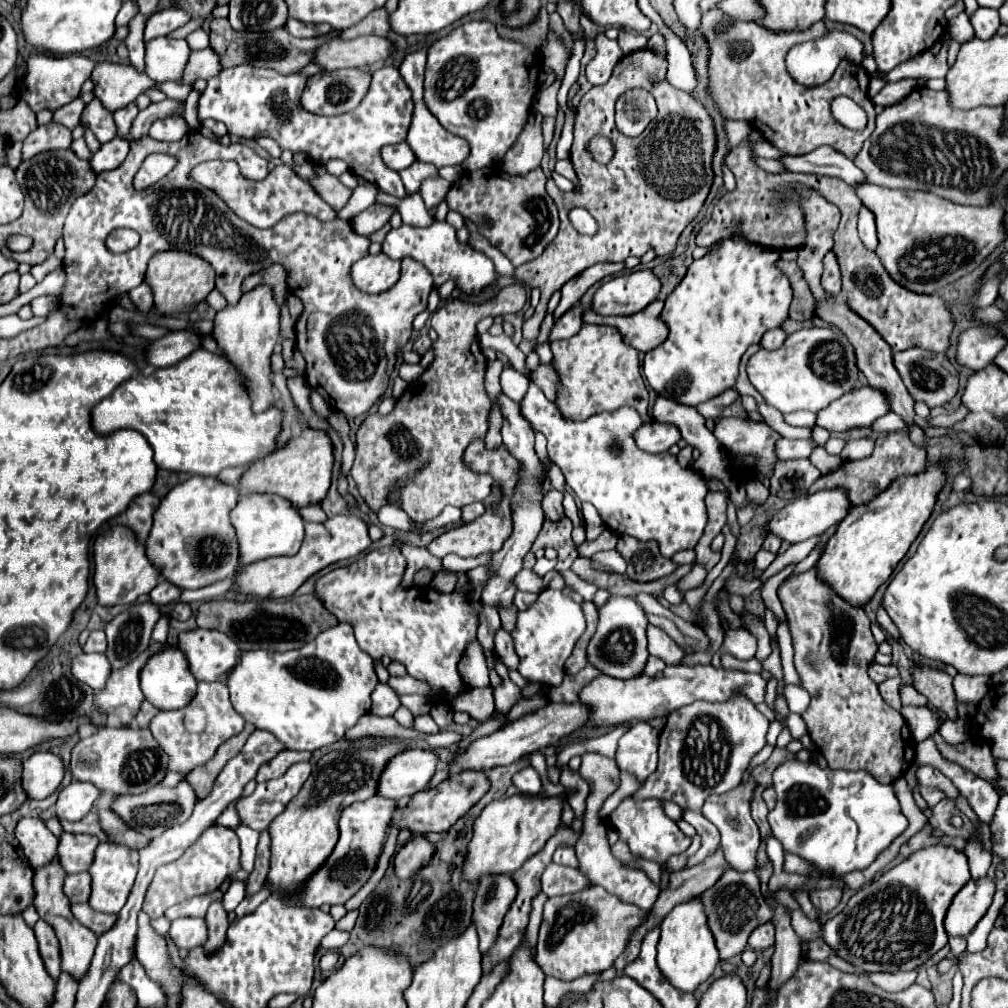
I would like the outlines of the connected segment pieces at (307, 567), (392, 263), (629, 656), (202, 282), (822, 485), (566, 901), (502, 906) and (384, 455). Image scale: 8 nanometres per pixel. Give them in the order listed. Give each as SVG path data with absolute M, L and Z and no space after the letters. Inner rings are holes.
M334 516L324 524L305 524L305 540L301 550L295 556L281 556L281 558L267 558L255 564L245 566L241 572L235 572L235 588L233 592L253 594L257 598L287 598L293 596L295 590L305 584L307 578L317 574L319 570L349 560L371 546L369 526L357 516Z
M377 254L365 256L355 262L351 268L351 280L361 292L379 294L389 290L399 280L399 272L401 272L399 260L393 260L385 254Z
M611 596L605 606L599 608L599 624L593 640L589 642L587 654L589 664L599 668L603 674L613 678L633 678L639 676L645 668L645 662L649 658L647 652L647 616L641 604L637 604L635 598L621 598Z
M159 252L149 262L145 282L153 290L155 310L159 310L161 314L185 314L195 310L195 306L203 302L215 288L215 272L199 256L191 256L187 252Z
M887 432L883 436L877 438L875 450L871 456L863 458L863 460L845 460L839 470L829 472L819 476L819 480L815 480L809 488L809 492L817 492L817 490L825 490L825 488L835 488L835 486L845 486L849 492L849 500L853 506L869 502L871 498L875 498L879 492L883 492L897 476L903 474L917 474L921 470L925 470L925 462L927 462L927 452L923 448L917 448L909 436L905 432Z
M593 886L585 892L549 898L545 902L543 922L539 928L537 964L545 976L573 982L585 974L599 974L625 952L629 944L629 932L645 920L645 912L635 904L625 904L617 896L607 894L601 886Z
M487 876L477 884L473 902L473 924L479 932L479 950L485 954L497 940L501 920L517 896L517 886L511 876Z
M511 284L499 288L497 294L485 304L471 304L455 298L445 300L439 310L433 312L431 326L437 330L437 340L431 344L435 352L431 366L407 386L391 414L369 414L357 432L357 458L351 468L351 476L357 482L365 504L375 514L383 506L391 504L391 494L397 496L397 504L415 522L425 522L439 516L449 504L463 508L489 496L493 478L477 474L463 464L463 452L469 442L485 438L489 430L487 416L493 406L483 384L487 360L479 346L476 325L485 316L515 314L523 310L525 302L525 286ZM421 390L427 392L423 402ZM421 452L425 460L423 470Z

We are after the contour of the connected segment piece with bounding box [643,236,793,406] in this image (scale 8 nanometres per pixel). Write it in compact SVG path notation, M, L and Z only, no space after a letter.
M731 236L717 242L715 252L691 264L683 282L665 300L663 320L669 324L669 336L661 346L647 352L643 360L643 374L659 396L675 400L679 404L697 406L735 386L743 352L751 344L757 344L769 328L779 328L789 316L793 290L789 280L775 266L777 260L777 250L749 244L743 236Z

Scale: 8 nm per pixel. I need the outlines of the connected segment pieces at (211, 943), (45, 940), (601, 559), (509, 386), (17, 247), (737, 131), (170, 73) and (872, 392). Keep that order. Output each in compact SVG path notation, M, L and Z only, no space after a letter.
M217 900L217 902L213 902L209 906L207 916L205 916L205 922L207 922L207 928L209 928L209 938L205 942L205 950L207 952L215 952L225 942L225 932L229 928L227 912L225 912L221 900Z
M39 920L33 930L35 930L37 942L39 942L41 958L45 960L45 970L49 972L49 976L57 978L61 974L61 970L59 970L59 944L57 944L57 936L53 936L53 928L49 928L49 924L45 924L43 920Z
M609 550L609 552L597 552L597 554L593 556L593 560L595 560L597 564L601 564L601 566L611 568L613 572L619 572L619 574L623 574L623 572L625 572L625 568L627 568L627 564L625 564L623 556L621 556L617 550Z
M505 368L503 370L503 374L501 374L501 388L511 400L521 402L525 392L527 392L527 386L529 386L529 380L525 376L521 376L515 368Z
M11 236L7 242L7 248L11 252L24 252L31 248L33 244L29 236Z
M729 120L727 122L727 136L729 136L731 148L737 146L741 140L745 140L745 136L749 132L751 132L751 124L749 122L737 122L737 120Z
M153 38L145 44L145 74L151 80L179 80L189 60L189 46L185 40Z
M859 386L847 392L821 412L817 412L817 426L825 430L845 432L851 428L871 426L877 418L891 412L885 392L873 386Z

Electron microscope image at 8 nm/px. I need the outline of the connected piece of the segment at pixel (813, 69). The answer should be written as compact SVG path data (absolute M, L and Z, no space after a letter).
M827 30L827 34L819 40L811 40L811 42L793 46L785 56L785 64L795 82L799 82L803 86L819 86L819 84L825 84L833 76L839 62L847 60L847 62L861 64L863 52L865 52L863 44L853 34L849 34L845 30Z

